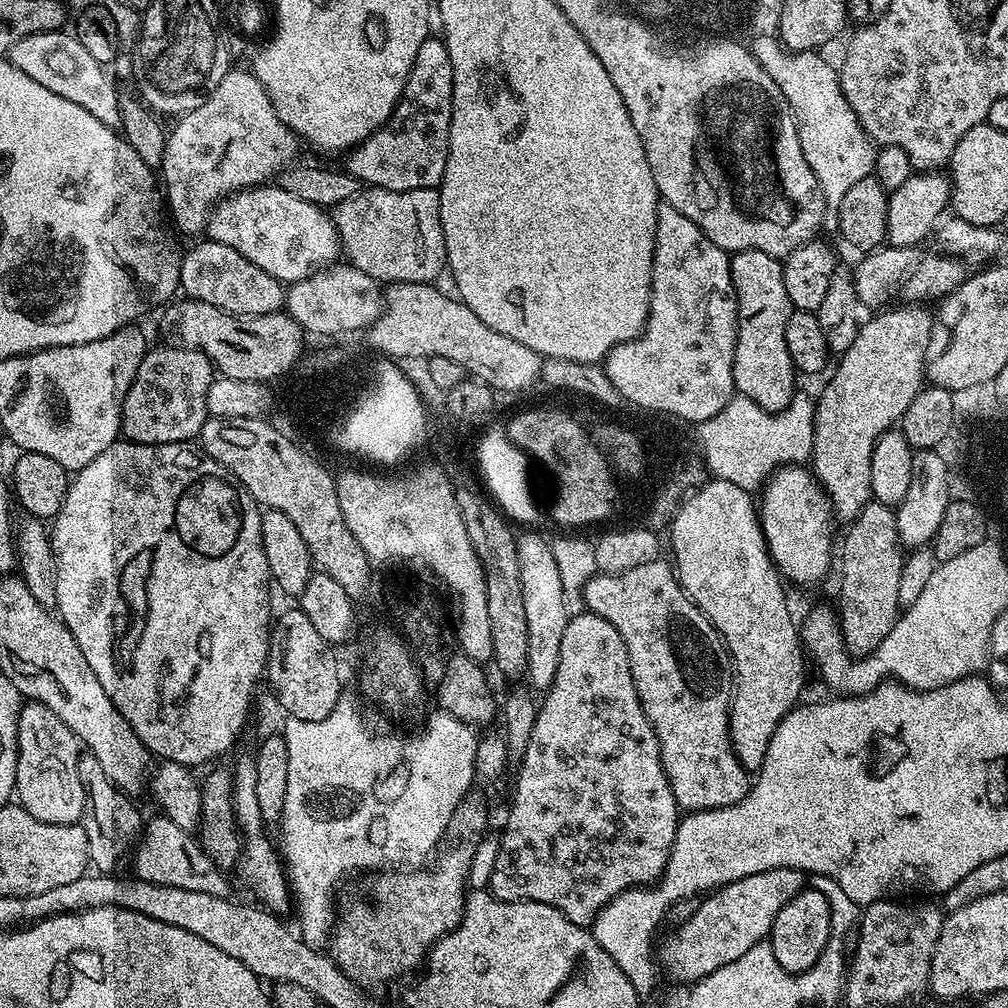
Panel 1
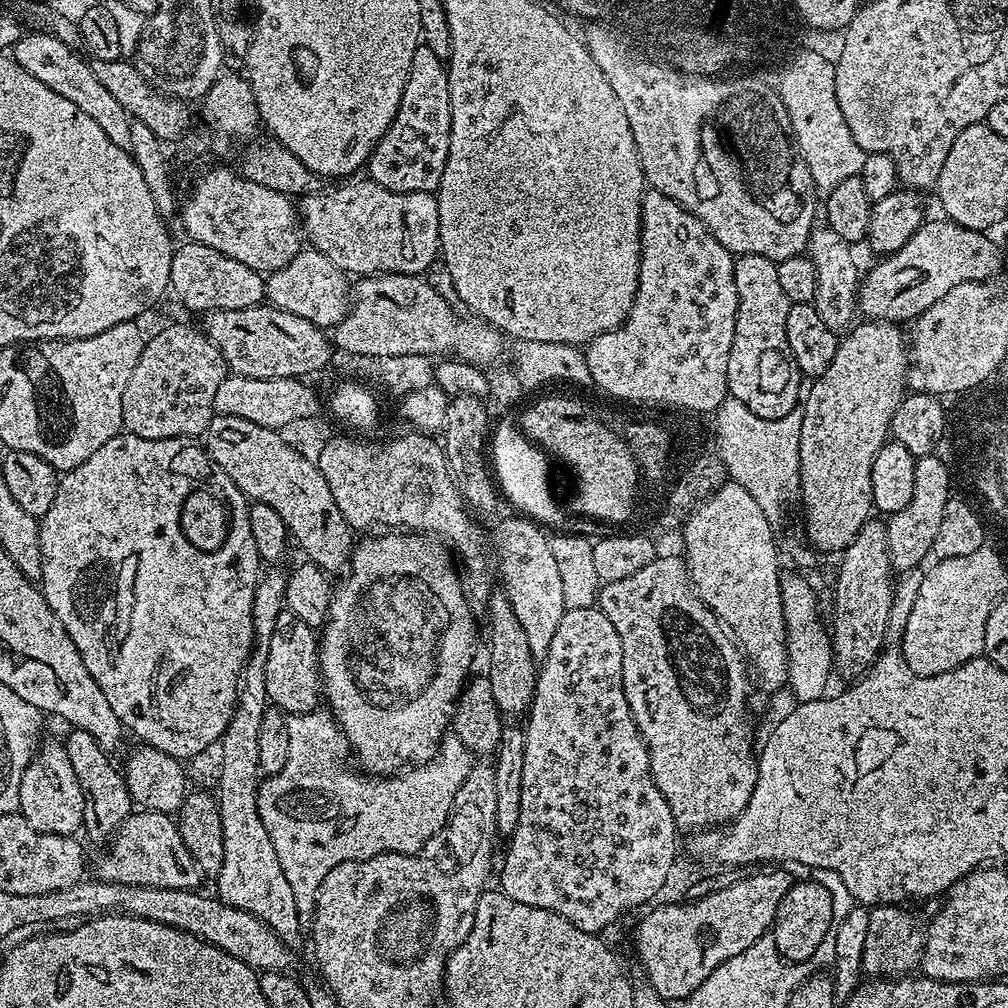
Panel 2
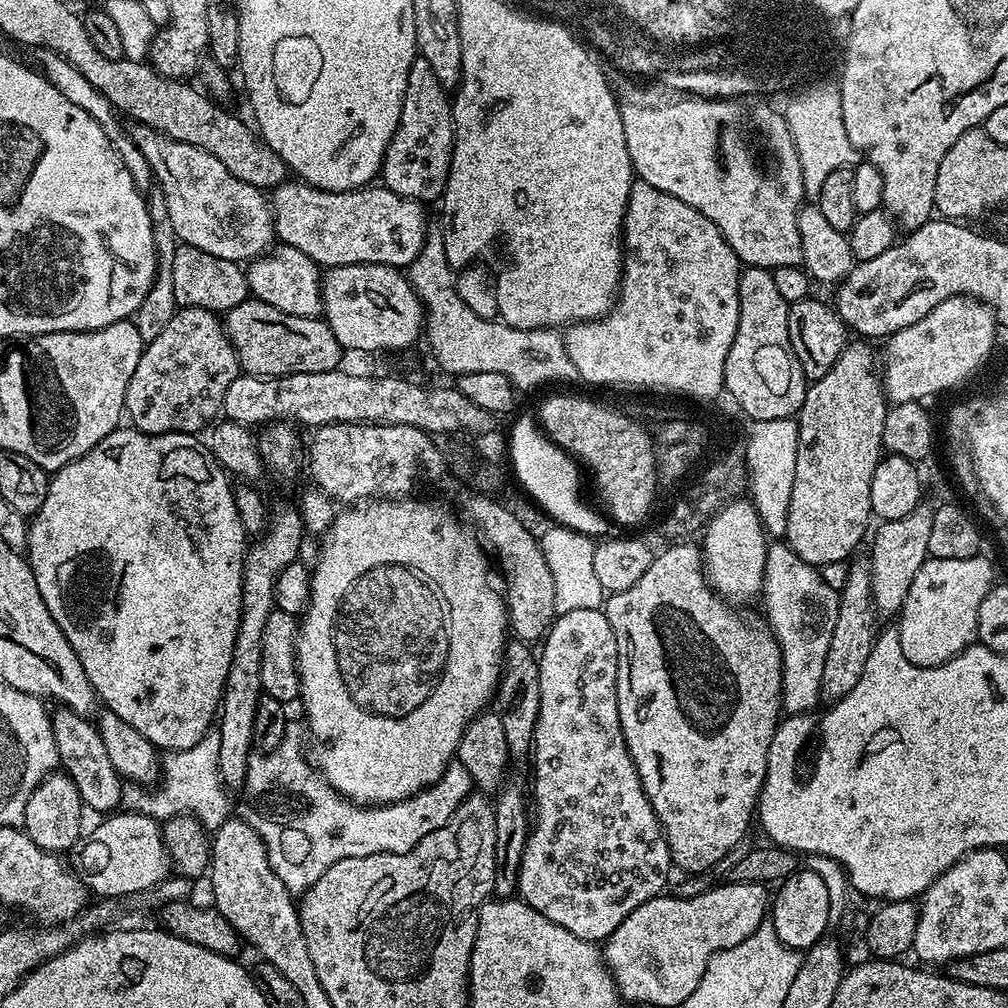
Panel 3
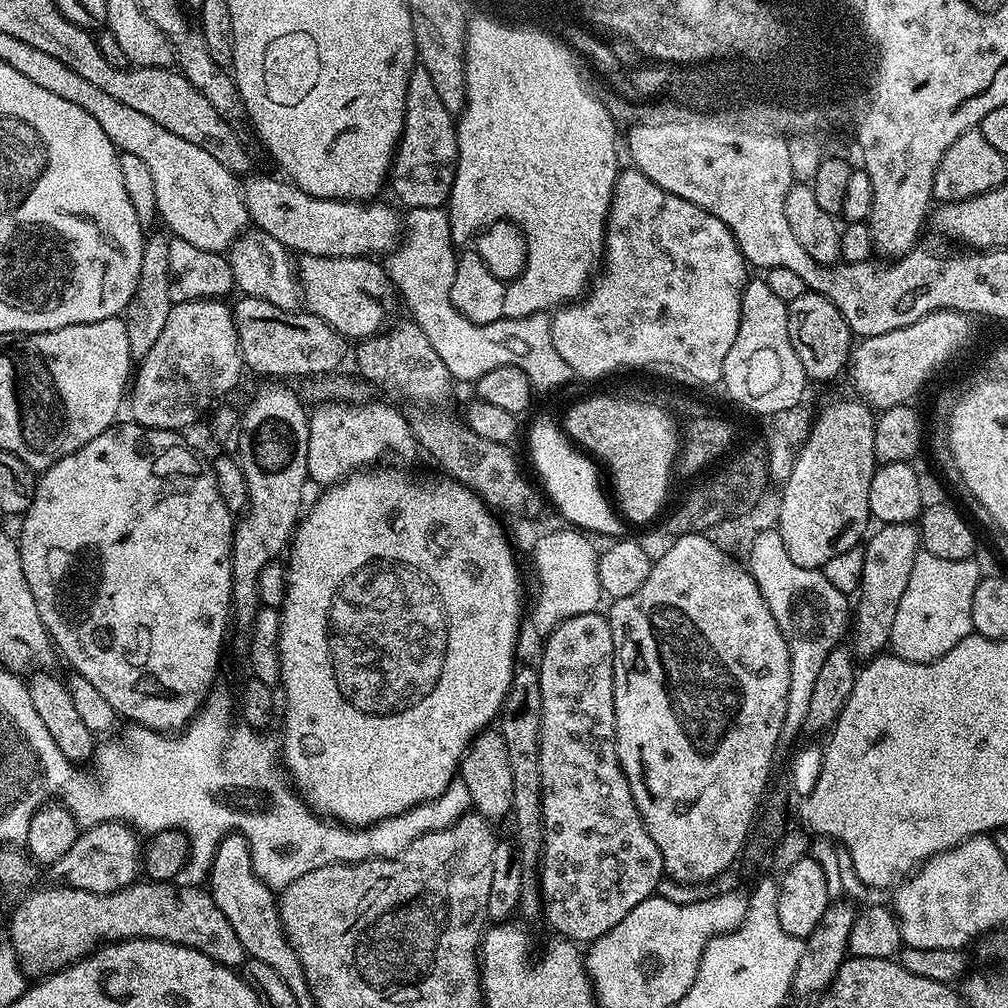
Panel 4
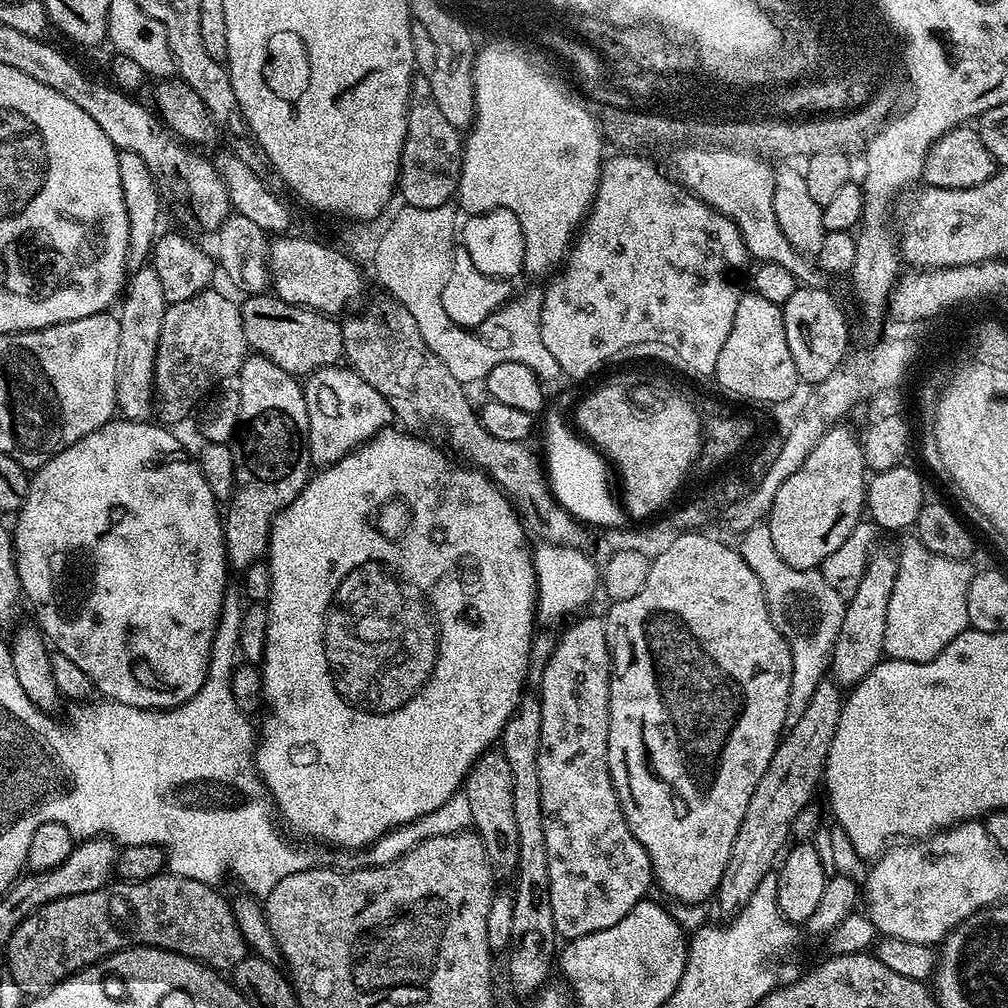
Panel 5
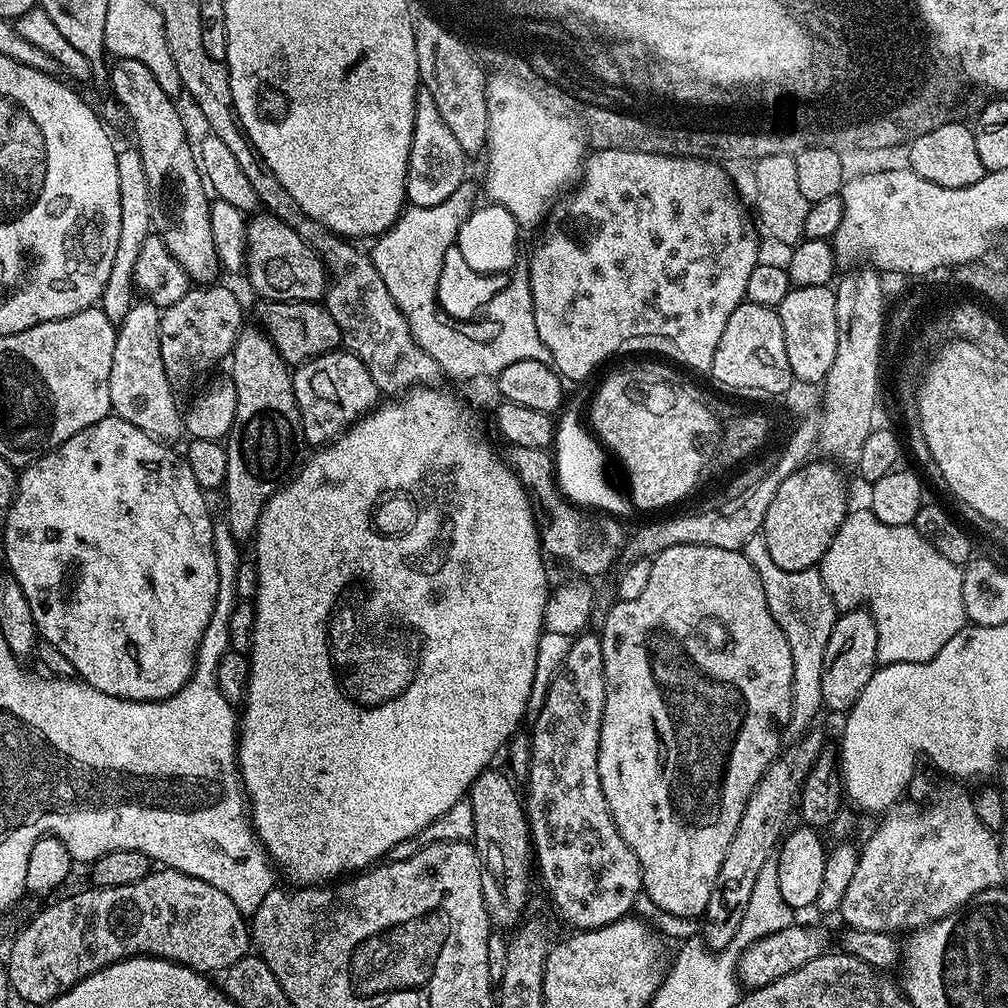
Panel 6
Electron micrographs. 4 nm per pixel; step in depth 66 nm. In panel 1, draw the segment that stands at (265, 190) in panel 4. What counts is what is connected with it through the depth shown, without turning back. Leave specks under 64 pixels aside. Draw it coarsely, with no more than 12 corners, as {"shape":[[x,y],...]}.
{"shape":[[435,188],[337,204],[343,259],[381,285],[431,284],[448,255]]}

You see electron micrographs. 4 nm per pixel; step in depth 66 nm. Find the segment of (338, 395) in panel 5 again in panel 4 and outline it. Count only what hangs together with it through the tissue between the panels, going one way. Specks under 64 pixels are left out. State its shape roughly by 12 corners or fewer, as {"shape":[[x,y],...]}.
{"shape":[[324,402],[308,418],[306,466],[331,486],[387,452],[417,451],[388,404]]}

